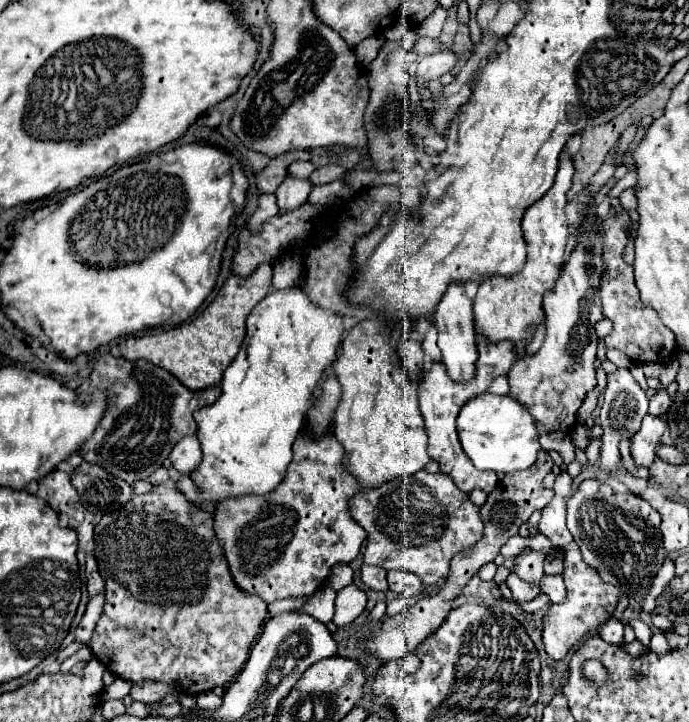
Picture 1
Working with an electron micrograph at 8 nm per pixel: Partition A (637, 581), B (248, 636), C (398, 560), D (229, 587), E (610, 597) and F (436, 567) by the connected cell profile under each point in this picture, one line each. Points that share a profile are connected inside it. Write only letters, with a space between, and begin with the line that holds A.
A
B D
C F
E

